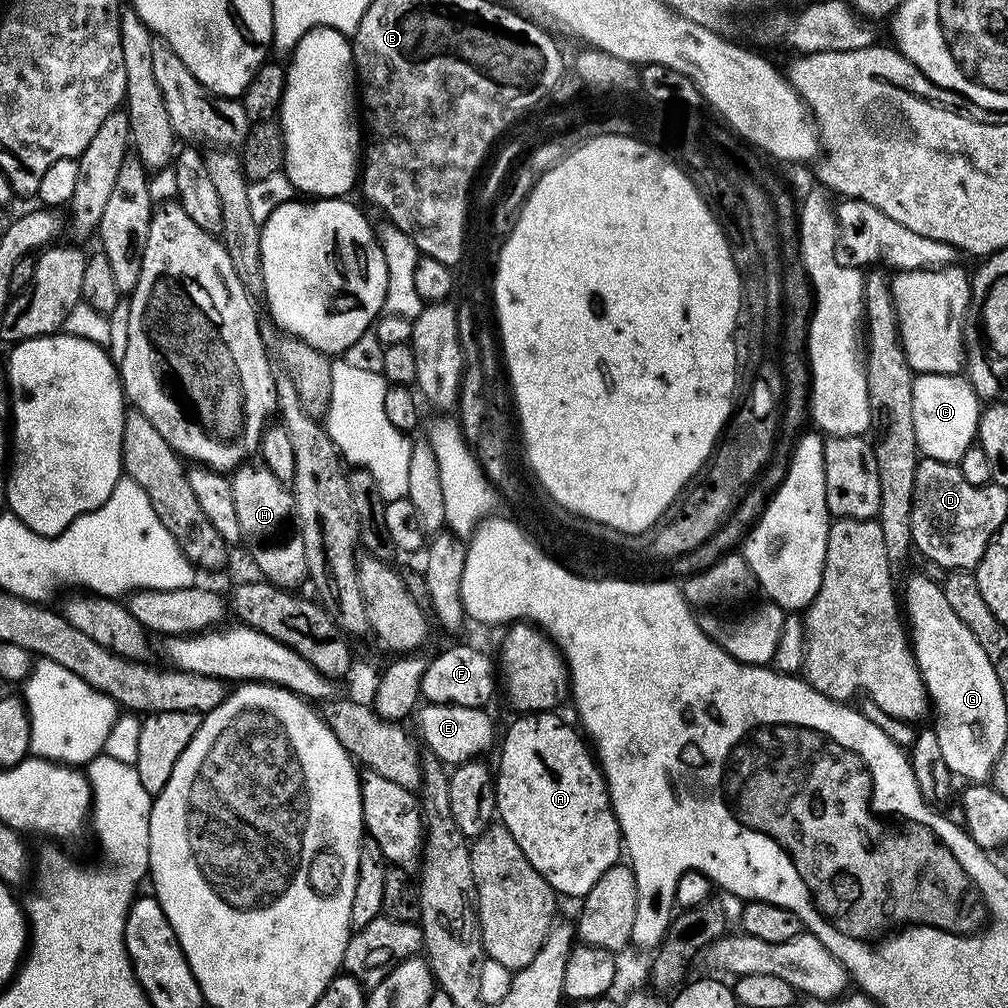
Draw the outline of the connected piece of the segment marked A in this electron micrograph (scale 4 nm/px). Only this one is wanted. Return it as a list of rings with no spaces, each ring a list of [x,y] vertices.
[[[555,711],[520,714],[508,728],[500,748],[500,765],[494,768],[496,816],[518,842],[522,854],[550,882],[577,876],[591,886],[614,867],[622,856],[620,827],[608,797],[608,786],[585,737]]]

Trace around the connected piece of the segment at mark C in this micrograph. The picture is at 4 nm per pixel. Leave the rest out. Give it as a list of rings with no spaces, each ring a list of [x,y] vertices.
[[[920,374],[912,381],[917,449],[929,460],[956,464],[976,440],[982,401],[963,375]]]

